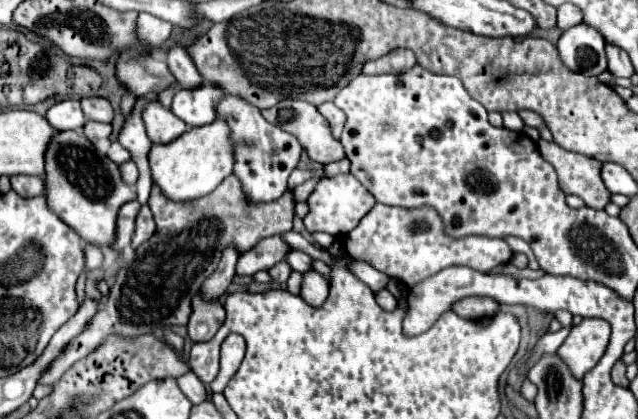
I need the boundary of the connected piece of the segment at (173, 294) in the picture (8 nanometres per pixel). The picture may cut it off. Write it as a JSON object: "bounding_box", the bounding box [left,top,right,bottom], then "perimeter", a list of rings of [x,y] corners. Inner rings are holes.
{"bounding_box":[39,174,295,384],"perimeter":[[[231,174],[211,194],[189,202],[169,202],[153,186],[147,204],[157,224],[153,238],[137,248],[137,256],[129,266],[117,272],[107,306],[93,316],[91,326],[79,334],[51,370],[43,374],[39,380],[41,384],[55,384],[63,372],[67,372],[77,360],[95,352],[111,334],[139,338],[143,334],[153,334],[157,328],[187,324],[191,298],[201,288],[203,280],[215,272],[221,250],[233,242],[239,252],[247,252],[259,240],[287,232],[293,226],[295,198],[293,192],[287,190],[279,200],[251,206],[243,200],[241,184]]]}

